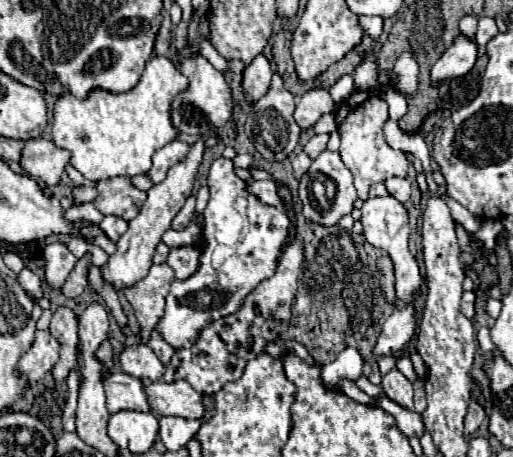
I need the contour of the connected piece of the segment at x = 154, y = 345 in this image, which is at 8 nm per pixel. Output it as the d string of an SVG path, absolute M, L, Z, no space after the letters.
M152 331L152 337L148 341L148 347L156 353L156 357L162 361L162 365L168 365L172 355L174 355L174 349L158 335L158 331Z

